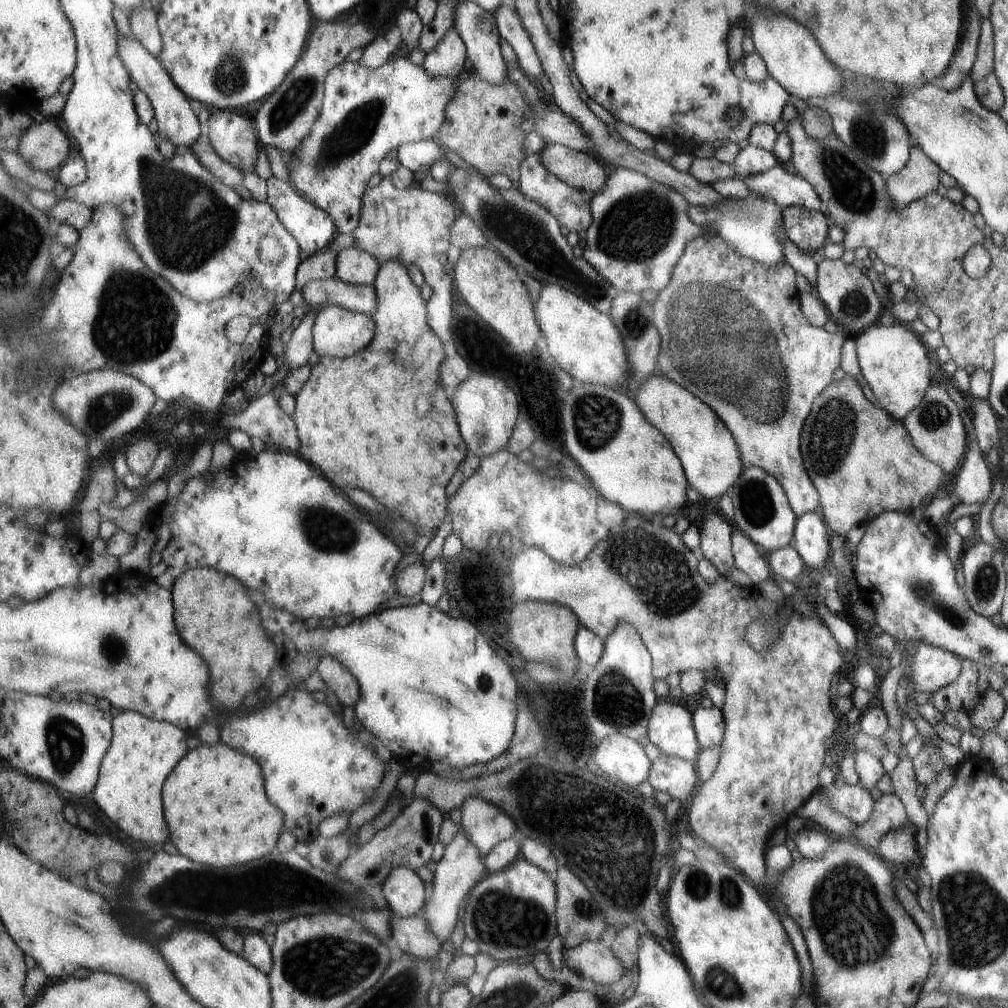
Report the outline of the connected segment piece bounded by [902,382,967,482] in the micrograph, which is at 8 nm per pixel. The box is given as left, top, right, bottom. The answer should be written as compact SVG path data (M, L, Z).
M933 382L927 388L922 402L902 420L914 446L929 461L941 466L941 469L944 470L951 482L962 463L962 455L965 454L967 449L967 430L964 423L966 417L963 416L959 406L954 401L944 384Z

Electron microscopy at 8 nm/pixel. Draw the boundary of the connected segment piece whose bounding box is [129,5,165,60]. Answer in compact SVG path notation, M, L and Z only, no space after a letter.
M149 5L148 7L138 7L129 14L135 36L161 60L165 46L157 11Z

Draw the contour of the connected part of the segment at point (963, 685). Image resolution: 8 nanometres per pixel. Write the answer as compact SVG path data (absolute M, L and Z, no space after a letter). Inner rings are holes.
M970 659L961 660L959 677L947 687L931 694L930 702L944 714L948 710L960 710L971 715L981 701L978 691L978 669L981 664Z

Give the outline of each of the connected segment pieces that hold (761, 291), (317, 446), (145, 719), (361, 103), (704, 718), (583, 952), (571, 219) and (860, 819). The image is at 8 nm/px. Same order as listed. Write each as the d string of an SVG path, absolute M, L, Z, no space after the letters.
M714 233L708 240L704 235L698 235L687 244L684 256L675 266L672 282L658 293L657 299L652 303L655 310L655 323L659 326L663 338L662 354L660 355L660 372L673 378L681 385L688 387L695 395L698 395L712 410L716 411L723 422L731 430L732 436L739 445L739 454L742 455L744 466L755 466L765 470L778 480L785 490L790 506L797 516L806 513L813 513L819 505L819 494L813 485L804 461L800 448L800 439L804 420L810 414L810 408L820 394L834 380L834 370L839 367L842 343L845 341L846 333L838 329L835 333L828 333L823 327L815 327L804 316L799 299L799 291L795 285L795 270L788 264L767 267L752 259L739 255L728 243Z
M390 261L382 265L374 287L376 287L379 298L379 309L373 316L378 325L378 332L370 348L347 359L331 356L321 357L319 362L313 367L310 380L296 397L297 411L293 417L296 424L298 424L298 428L300 428L302 442L304 442L302 454L308 460L312 460L316 466L320 466L332 478L332 482L338 480L338 486L348 486L350 484L354 488L364 488L374 498L378 498L382 504L386 504L392 512L400 514L400 517L411 522L415 527L424 529L428 526L430 529L438 529L448 520L449 498L452 495L449 486L455 474L459 472L460 465L470 454L470 448L460 428L459 415L456 412L456 408L454 408L454 404L452 404L452 400L450 400L450 394L448 394L446 386L442 384L442 378L440 378L442 365L446 362L445 342L443 338L440 338L436 330L432 328L428 303L424 300L422 290L414 282L411 271L405 263Z
M124 711L113 722L115 737L108 758L104 759L94 798L106 815L127 834L152 848L170 840L171 826L164 810L164 784L176 766L190 753L194 744L180 726L151 719L144 713Z
M399 58L397 60L387 61L381 67L377 69L370 69L368 66L364 66L360 61L346 61L343 65L337 66L331 70L331 73L327 76L327 93L325 94L325 103L323 104L320 118L316 121L312 134L307 139L302 141L302 144L298 147L295 153L287 154L285 163L288 166L290 178L289 180L293 183L295 188L306 198L308 201L312 201L317 207L325 210L335 222L336 230L339 233L344 234L355 234L361 223L361 210L363 209L363 198L366 191L369 189L368 184L370 180L380 174L381 162L390 156L392 150L398 150L401 146L407 145L408 143L418 141L429 141L441 136L441 130L443 124L447 121L447 106L457 93L459 89L460 79L451 79L448 77L433 77L428 74L428 71L424 66L416 65L412 60L406 58Z
M701 707L695 713L695 725L699 741L704 749L716 749L722 746L724 738L724 717L718 707Z
M586 941L576 948L565 948L563 958L566 965L575 968L584 978L604 986L618 982L627 971L614 951L599 941Z
M532 153L524 161L520 190L528 197L544 205L559 221L572 232L587 232L595 224L593 200L596 194L592 191L573 187L564 182L556 173L553 173L547 164L539 158L539 153Z
M860 784L825 788L825 801L857 825L864 824L874 810L873 796Z

